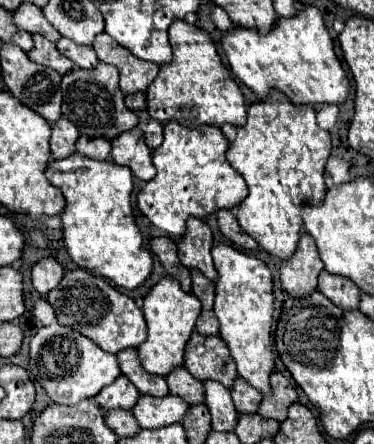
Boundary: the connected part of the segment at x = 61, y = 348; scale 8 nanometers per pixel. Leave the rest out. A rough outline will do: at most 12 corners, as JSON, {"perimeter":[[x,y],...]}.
{"perimeter":[[59,323],[31,339],[29,373],[59,405],[121,375],[115,355]]}

